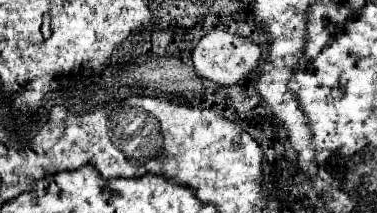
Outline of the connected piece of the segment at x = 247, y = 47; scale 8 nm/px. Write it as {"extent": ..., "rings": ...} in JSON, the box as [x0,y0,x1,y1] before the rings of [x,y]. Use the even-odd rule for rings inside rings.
{"extent":[193,30,261,86],"rings":[[[211,30],[205,34],[199,44],[193,48],[193,66],[199,76],[219,84],[219,86],[229,86],[229,84],[239,84],[255,72],[259,58],[261,58],[261,44],[251,40],[249,36],[241,34],[231,34],[227,30]]]}

